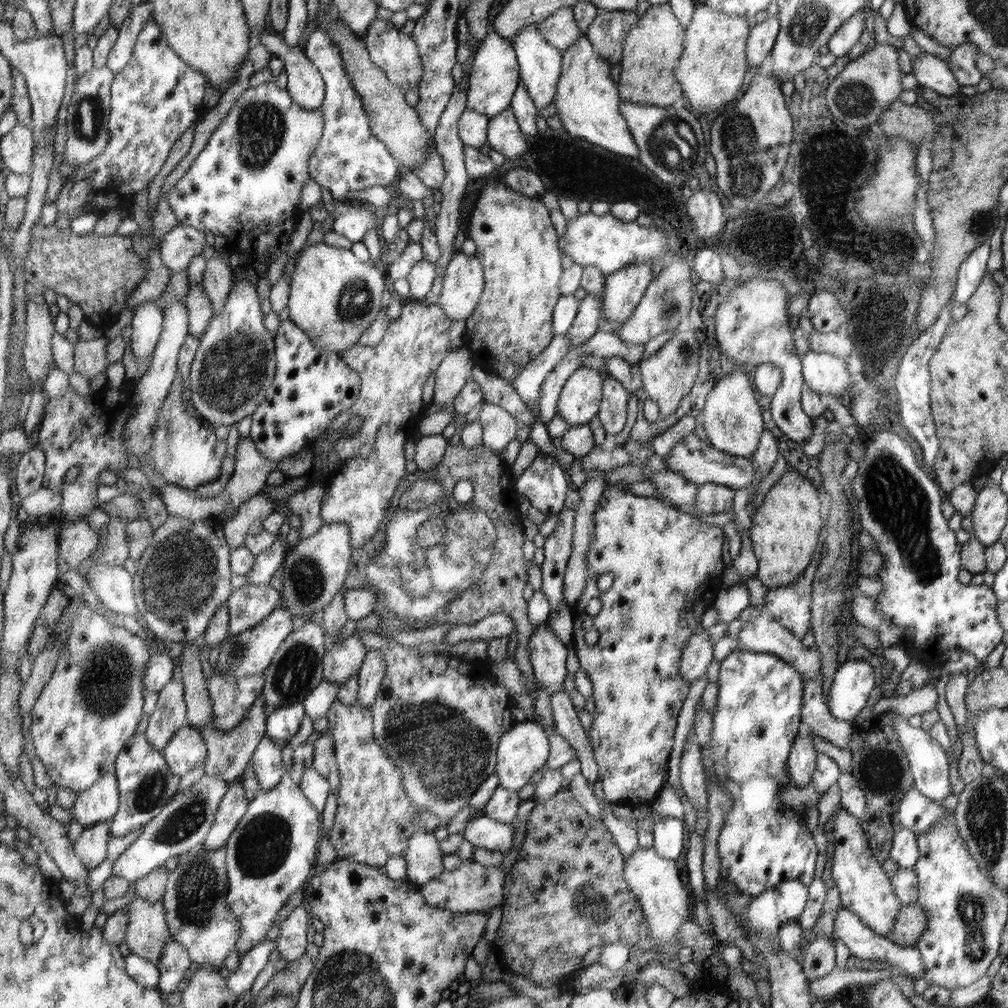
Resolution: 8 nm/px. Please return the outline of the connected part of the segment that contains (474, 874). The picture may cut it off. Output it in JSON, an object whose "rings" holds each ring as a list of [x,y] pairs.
{"rings":[[[471,859],[462,863],[454,871],[443,871],[434,880],[420,885],[423,897],[432,906],[442,908],[444,911],[458,913],[481,912],[490,913],[492,908],[503,903],[503,880],[504,874],[500,866],[482,866],[479,862]]]}

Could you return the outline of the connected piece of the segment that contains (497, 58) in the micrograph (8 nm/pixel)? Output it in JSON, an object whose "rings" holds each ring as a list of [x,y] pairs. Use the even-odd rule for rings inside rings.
{"rings":[[[491,28],[473,54],[473,63],[467,78],[466,108],[474,110],[478,114],[486,114],[490,119],[499,116],[511,106],[511,98],[514,96],[520,80],[522,80],[522,76],[519,74],[518,55],[515,53],[515,47]]]}

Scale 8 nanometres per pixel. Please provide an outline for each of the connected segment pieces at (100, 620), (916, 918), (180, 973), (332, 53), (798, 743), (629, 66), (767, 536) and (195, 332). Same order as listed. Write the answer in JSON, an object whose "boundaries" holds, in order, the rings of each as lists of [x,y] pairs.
{"boundaries":[[[[84,600],[77,606],[77,610],[69,615],[71,616],[71,618],[69,618],[69,637],[66,644],[63,646],[50,681],[48,681],[44,689],[42,689],[40,697],[38,697],[30,712],[32,715],[30,734],[32,736],[35,754],[42,761],[52,782],[58,787],[69,788],[74,792],[82,792],[90,789],[91,786],[106,773],[115,772],[116,760],[118,760],[119,755],[123,753],[123,750],[127,747],[127,743],[134,737],[136,726],[138,726],[138,723],[142,720],[142,704],[144,704],[144,696],[146,696],[146,689],[144,689],[144,671],[146,671],[148,659],[154,654],[154,651],[148,649],[140,637],[132,635],[132,633],[126,631],[124,627],[114,627],[114,625],[108,623],[100,613],[94,613]]],[[[906,904],[897,914],[895,926],[886,937],[900,946],[914,947],[920,935],[924,934],[926,927],[927,916],[924,909],[916,904]]],[[[171,935],[171,940],[164,947],[164,954],[160,955],[158,967],[162,976],[159,978],[159,984],[155,986],[164,998],[176,991],[176,986],[182,982],[186,970],[192,966],[190,960],[187,948]]],[[[316,28],[311,32],[303,51],[320,71],[325,82],[325,95],[319,108],[323,110],[325,128],[321,142],[310,160],[310,177],[320,185],[321,189],[330,191],[332,201],[342,201],[348,192],[365,190],[372,186],[390,186],[398,176],[399,161],[373,134],[363,100],[355,91],[343,65],[339,48],[330,35]]],[[[804,727],[792,746],[790,758],[788,758],[788,774],[791,778],[790,784],[798,788],[805,787],[812,780],[812,773],[816,770],[816,759],[818,752],[814,748],[814,734]]],[[[669,3],[651,5],[639,16],[638,24],[631,28],[623,42],[623,58],[619,62],[622,70],[617,84],[621,98],[642,106],[672,106],[682,97],[682,86],[674,72],[685,48],[686,27],[678,22]]],[[[787,467],[780,480],[768,490],[762,504],[751,516],[750,540],[758,561],[754,575],[768,589],[776,589],[794,583],[814,556],[820,534],[820,502],[812,481],[795,468]]],[[[201,286],[189,289],[183,301],[188,311],[188,335],[200,341],[213,318],[212,303]]]]}

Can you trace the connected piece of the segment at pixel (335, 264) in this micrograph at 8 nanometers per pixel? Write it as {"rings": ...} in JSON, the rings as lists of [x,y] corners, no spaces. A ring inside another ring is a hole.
{"rings":[[[324,240],[307,247],[296,259],[289,285],[290,319],[316,347],[336,355],[356,347],[382,310],[384,276],[360,262],[352,250],[334,247]]]}

